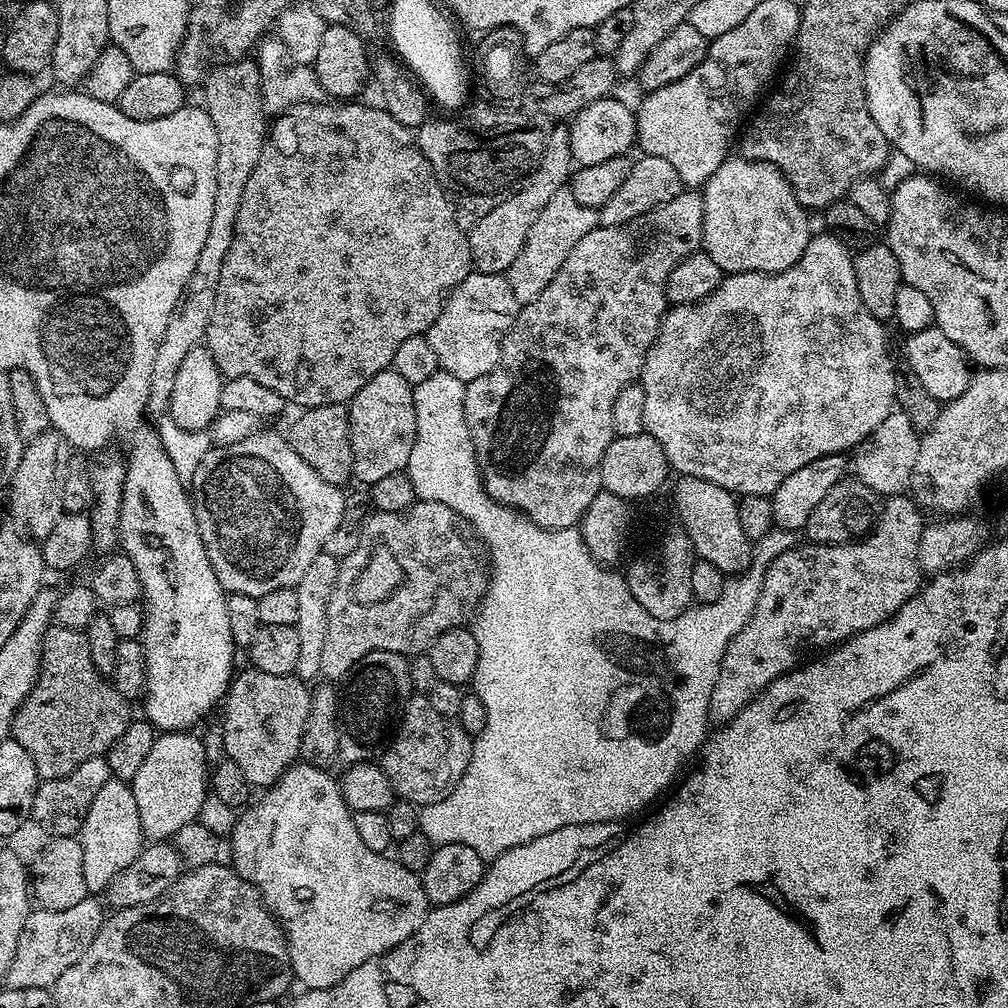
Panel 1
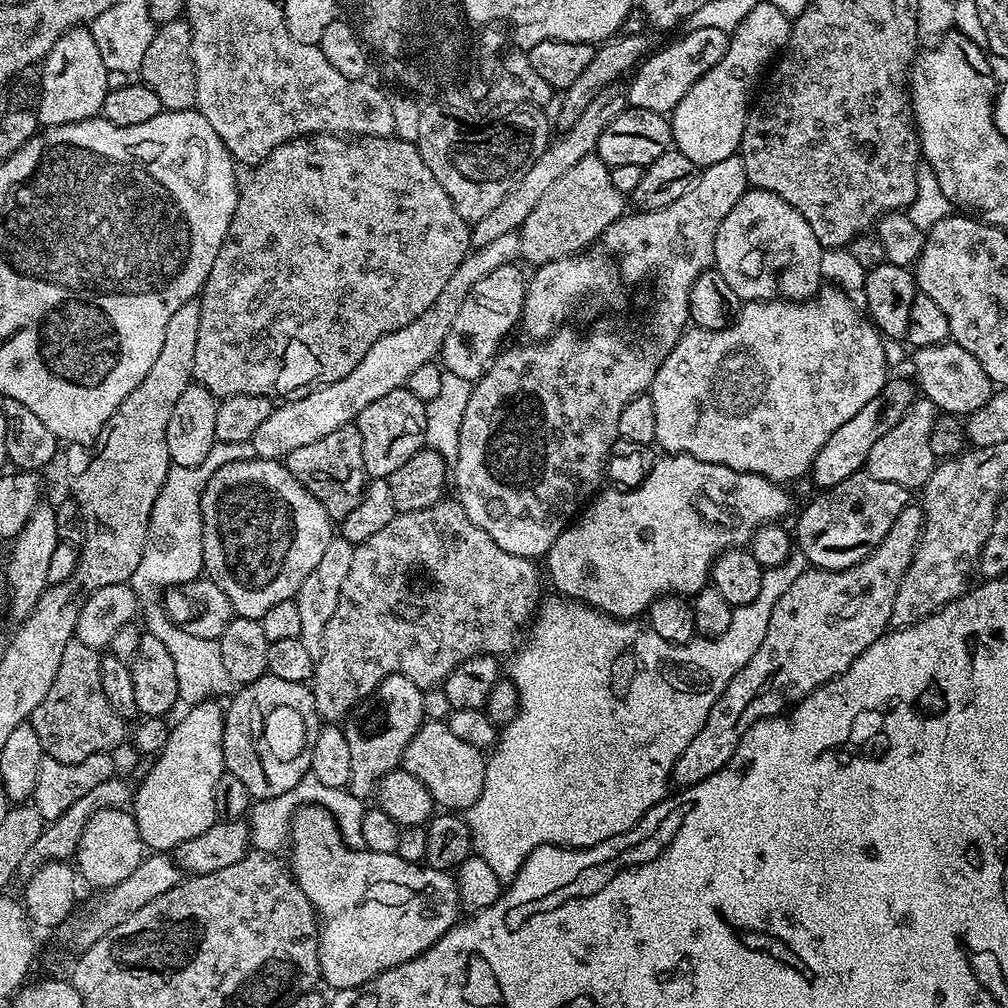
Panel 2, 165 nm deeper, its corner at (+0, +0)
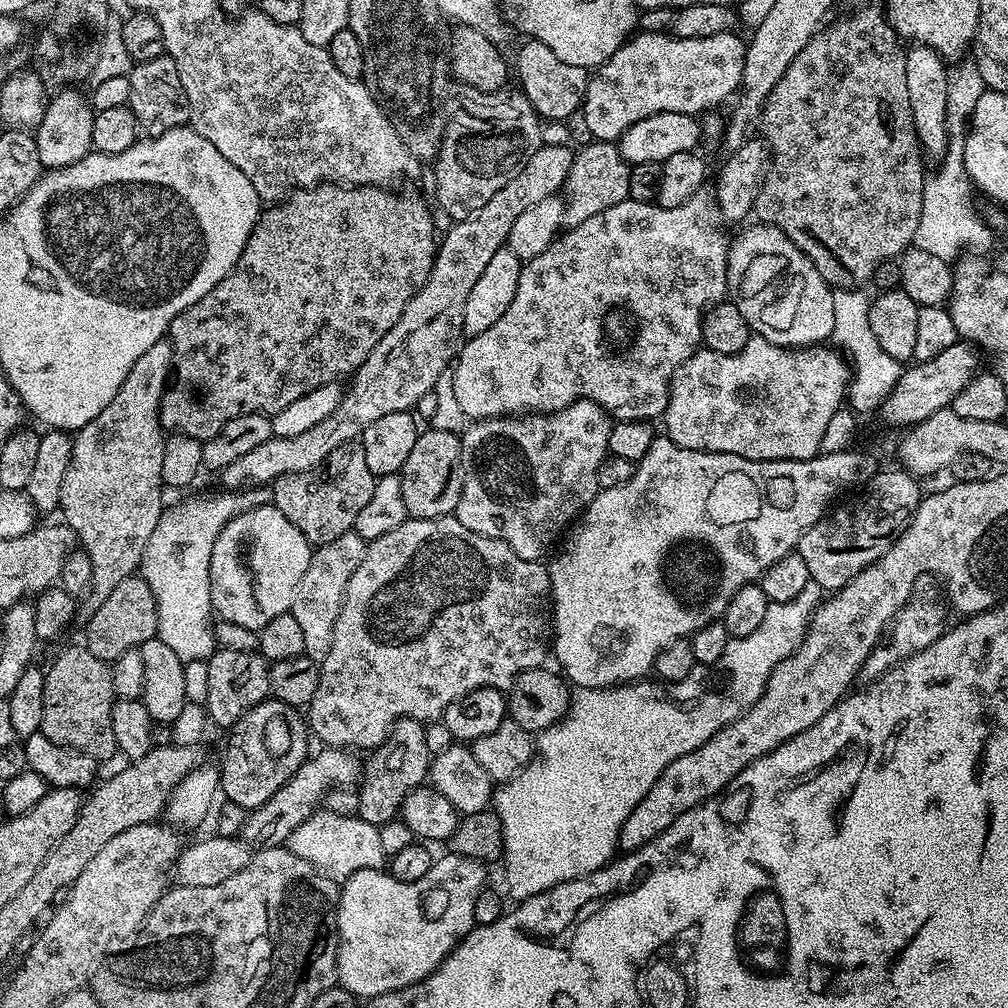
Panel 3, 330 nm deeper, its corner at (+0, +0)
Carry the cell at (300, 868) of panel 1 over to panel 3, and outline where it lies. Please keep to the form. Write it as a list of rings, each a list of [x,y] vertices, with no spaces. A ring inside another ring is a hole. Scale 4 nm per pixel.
[[[455,854],[447,855],[442,857],[441,860],[440,857],[433,859],[430,870],[426,870],[426,875],[423,878],[418,878],[418,882],[398,882],[398,878],[394,878],[391,871],[379,868],[358,870],[352,876],[349,876],[347,880],[343,881],[340,890],[340,905],[336,911],[338,934],[340,935],[340,949],[336,959],[336,978],[339,987],[350,990],[350,994],[354,994],[357,998],[371,998],[381,996],[387,992],[397,992],[406,986],[414,986],[420,980],[425,980],[458,947],[464,936],[472,931],[476,924],[474,902],[478,902],[478,894],[485,891],[484,872],[486,872],[486,868],[485,865],[474,858],[466,858]]]

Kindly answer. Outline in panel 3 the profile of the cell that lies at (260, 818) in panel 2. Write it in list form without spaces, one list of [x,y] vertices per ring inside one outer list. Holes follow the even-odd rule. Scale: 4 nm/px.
[[[318,810],[294,834],[290,834],[287,847],[298,858],[306,858],[310,866],[314,866],[330,879],[343,882],[358,870],[383,867],[386,857],[379,839],[380,829],[377,825],[366,822],[359,815],[336,814],[327,810]]]

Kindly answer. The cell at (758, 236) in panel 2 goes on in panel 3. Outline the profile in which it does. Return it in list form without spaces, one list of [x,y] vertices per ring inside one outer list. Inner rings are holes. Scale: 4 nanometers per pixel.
[[[759,222],[749,223],[748,226],[749,228],[737,240],[735,237],[731,241],[728,250],[728,296],[730,297],[730,302],[734,306],[738,306],[738,314],[742,314],[742,318],[746,318],[749,329],[766,342],[774,342],[783,348],[811,348],[823,345],[831,337],[834,330],[833,289],[822,278],[822,274],[818,274],[814,262],[810,262],[810,258],[806,258],[806,254],[802,254],[802,250],[798,250],[798,246],[794,246],[794,242],[790,242],[790,238],[786,238],[786,234],[782,230],[778,230],[773,224],[762,224]]]

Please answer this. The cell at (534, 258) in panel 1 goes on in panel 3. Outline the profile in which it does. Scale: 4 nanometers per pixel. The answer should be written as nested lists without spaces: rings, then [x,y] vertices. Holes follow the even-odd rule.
[[[592,140],[581,152],[572,157],[570,174],[562,189],[564,202],[564,224],[568,228],[586,222],[586,218],[594,218],[594,214],[602,214],[610,206],[618,206],[618,202],[629,199],[628,191],[632,181],[632,168],[624,161],[619,147],[606,140]]]

